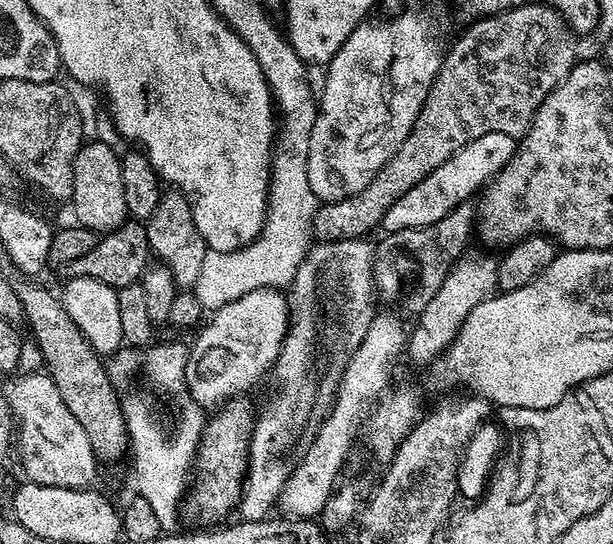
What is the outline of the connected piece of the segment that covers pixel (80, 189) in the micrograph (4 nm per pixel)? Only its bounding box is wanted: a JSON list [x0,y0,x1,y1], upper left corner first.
[70,139,129,234]

